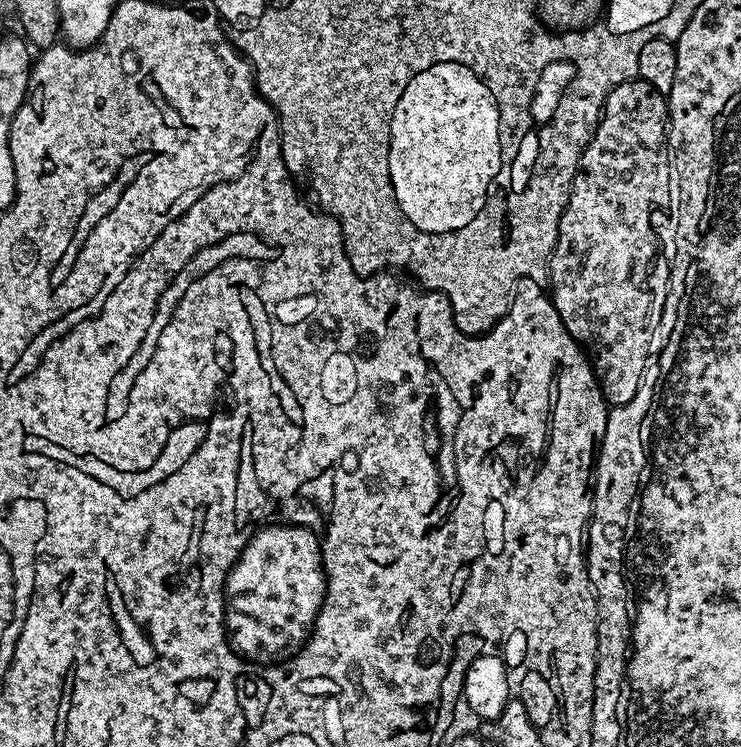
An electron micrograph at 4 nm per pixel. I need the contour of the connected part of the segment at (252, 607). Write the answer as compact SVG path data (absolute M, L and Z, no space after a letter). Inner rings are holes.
M296 526L291 530L284 530L288 532L264 532L268 530L259 530L256 529L251 531L245 535L244 543L239 547L236 552L236 557L233 557L234 564L240 564L242 566L242 570L238 570L238 572L232 572L232 576L228 576L226 578L226 582L224 582L224 586L221 586L221 591L217 600L217 609L220 614L220 621L218 623L222 624L222 620L230 620L232 618L232 612L236 612L236 614L246 614L246 610L248 612L252 612L252 614L256 614L256 616L260 616L260 618L264 618L264 620L268 620L268 622L272 622L272 624L276 624L280 630L282 630L282 636L286 636L288 638L288 642L290 644L294 644L294 646L288 646L288 648L280 648L280 650L276 650L276 652L266 652L266 650L260 650L260 656L252 656L252 654L248 654L248 667L246 670L254 670L255 673L271 671L273 668L278 668L281 666L286 666L287 663L295 663L295 661L300 657L302 652L305 652L310 645L312 645L312 640L315 637L315 627L318 626L319 618L322 614L323 607L326 606L326 594L328 593L330 586L330 573L327 569L327 542L330 535L330 530L318 530L309 526ZM260 590L264 590L266 594L276 594L276 596L272 596L272 600L270 598L262 598L260 600Z

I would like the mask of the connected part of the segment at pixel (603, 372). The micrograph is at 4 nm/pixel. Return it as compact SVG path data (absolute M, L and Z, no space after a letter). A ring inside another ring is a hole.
M639 78L635 80L622 81L622 83L617 88L615 88L615 90L610 93L610 95L608 95L608 101L605 102L602 109L600 125L596 128L596 135L593 136L590 143L587 144L584 148L584 153L582 154L582 158L580 159L580 166L576 169L576 177L574 178L574 182L572 183L572 193L570 194L570 198L568 199L567 206L565 206L564 208L562 218L560 219L560 233L558 234L558 238L556 239L556 248L554 251L552 251L552 259L548 262L550 285L552 284L552 288L550 287L550 297L552 299L552 305L557 308L558 314L562 318L562 322L566 326L566 330L568 331L568 333L570 333L571 336L576 339L577 343L580 344L584 352L587 353L587 357L591 361L592 370L596 373L596 381L600 383L600 392L602 395L604 395L604 399L608 401L609 405L612 406L630 402L634 398L634 394L638 394L640 384L644 380L644 373L648 367L648 357L654 348L654 343L652 344L652 340L655 341L657 339L656 331L658 330L658 326L662 322L662 310L666 306L666 294L668 293L668 280L670 279L670 277L672 277L670 256L667 251L664 253L664 248L671 249L673 247L676 238L676 229L674 227L674 172L673 169L670 167L669 153L666 151L667 138L668 102L665 93L654 90L654 86L650 86L650 82L646 82L645 80Z

